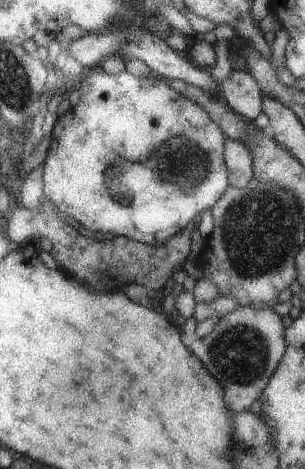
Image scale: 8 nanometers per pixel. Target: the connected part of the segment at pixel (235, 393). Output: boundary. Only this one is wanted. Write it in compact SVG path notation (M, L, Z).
M241 306L224 315L206 337L192 343L190 351L224 387L226 407L234 414L250 409L260 398L284 356L286 319L274 310Z

